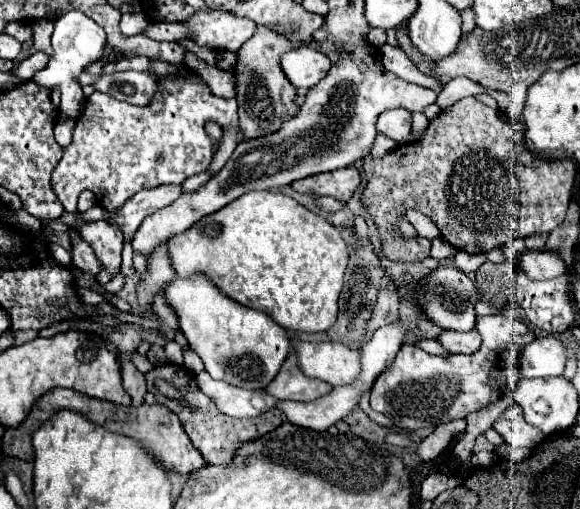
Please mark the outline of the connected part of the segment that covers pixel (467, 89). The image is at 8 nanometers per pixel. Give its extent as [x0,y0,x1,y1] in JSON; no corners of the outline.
[437,78,485,110]

